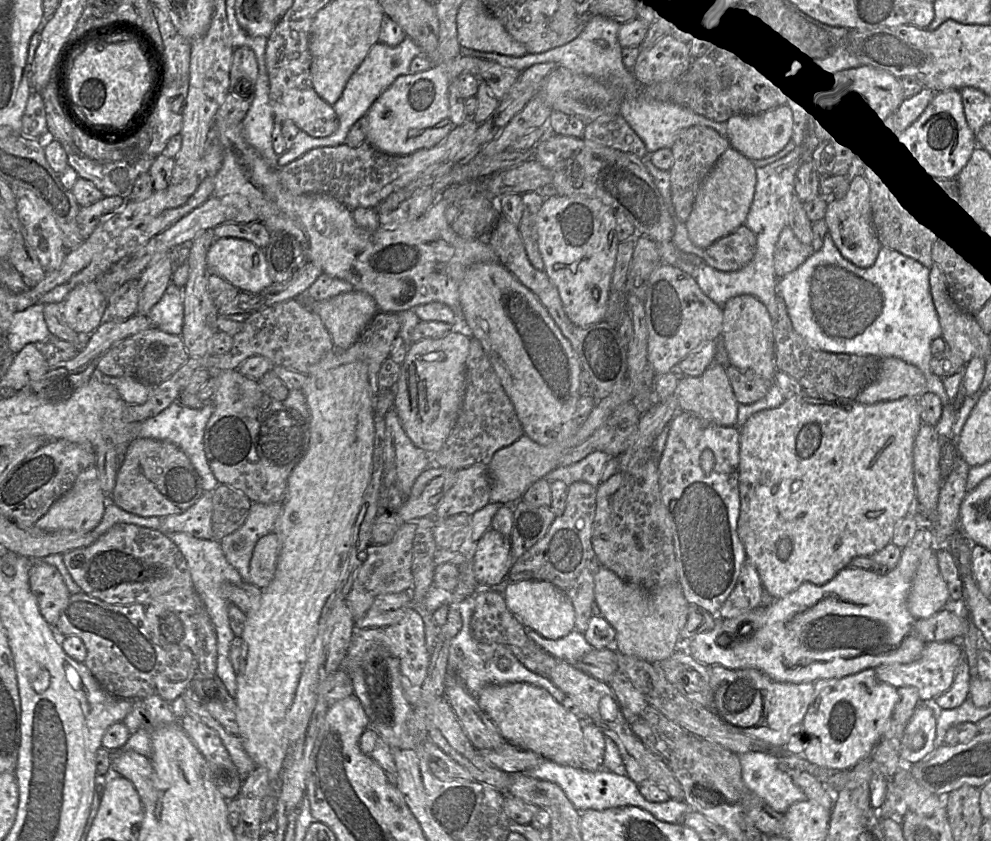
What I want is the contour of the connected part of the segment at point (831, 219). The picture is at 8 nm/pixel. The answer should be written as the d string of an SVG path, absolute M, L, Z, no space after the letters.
M862 171L845 175L850 175L849 191L841 199L828 200L824 219L841 254L854 265L868 268L875 263L882 247L872 219L871 186Z

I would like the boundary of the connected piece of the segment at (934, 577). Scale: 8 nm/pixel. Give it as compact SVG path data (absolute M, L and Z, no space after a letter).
M927 550L912 581L907 598L908 610L914 619L926 619L945 608L950 601L936 552Z

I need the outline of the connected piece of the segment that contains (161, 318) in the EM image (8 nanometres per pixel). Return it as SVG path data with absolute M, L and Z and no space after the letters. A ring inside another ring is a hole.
M171 282L162 298L150 310L148 317L155 328L181 336L184 321L183 288Z

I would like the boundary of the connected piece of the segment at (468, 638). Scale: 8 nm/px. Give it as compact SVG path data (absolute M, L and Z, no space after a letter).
M476 593L458 604L462 617L462 628L449 641L448 670L455 673L465 688L474 696L487 685L529 683L547 690L557 702L561 703L566 695L549 679L527 669L509 648L502 644L482 643L473 637L471 618L475 607L475 598Z

